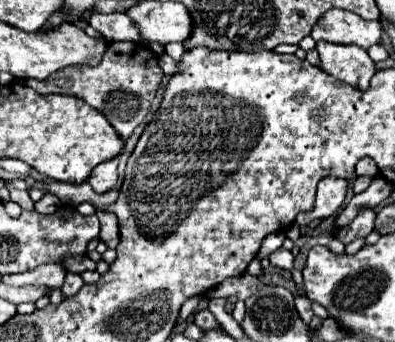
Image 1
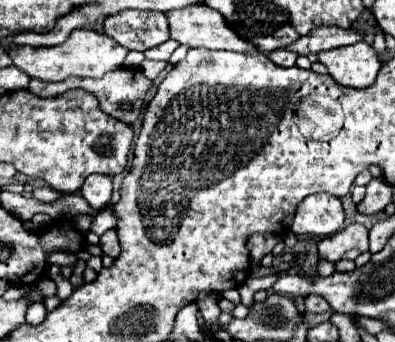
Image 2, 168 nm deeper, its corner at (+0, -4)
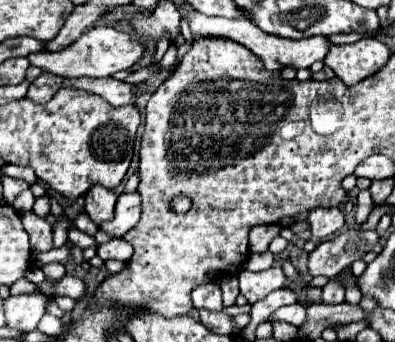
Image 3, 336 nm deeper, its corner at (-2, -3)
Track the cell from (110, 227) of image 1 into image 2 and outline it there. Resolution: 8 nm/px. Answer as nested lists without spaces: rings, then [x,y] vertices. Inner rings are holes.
[[[116,229],[106,231],[100,237],[100,247],[104,251],[104,255],[110,255],[112,259],[116,259],[120,255],[120,245],[118,245],[118,237],[116,237]]]

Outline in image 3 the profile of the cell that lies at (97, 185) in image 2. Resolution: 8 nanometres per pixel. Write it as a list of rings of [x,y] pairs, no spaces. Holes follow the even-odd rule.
[[[92,186],[86,194],[86,214],[90,220],[100,226],[102,222],[108,222],[114,218],[114,204],[116,204],[116,194],[104,186]]]

